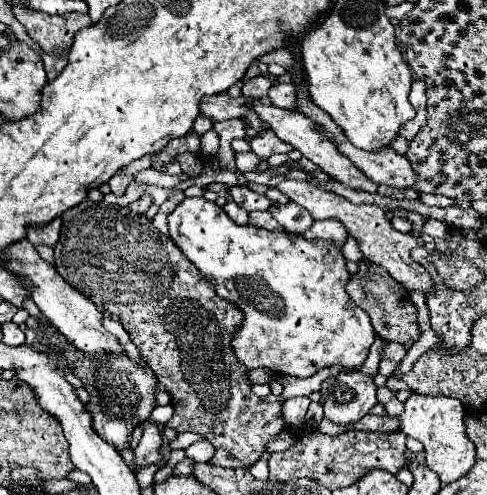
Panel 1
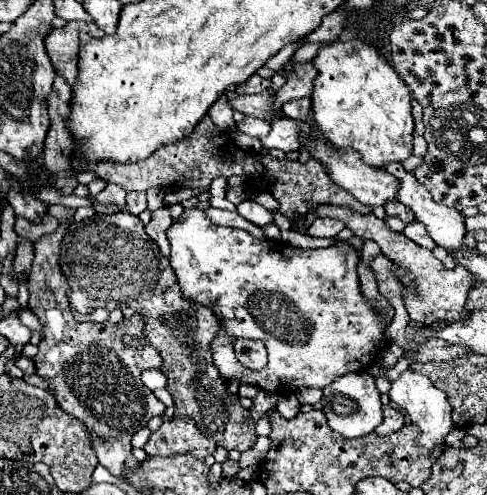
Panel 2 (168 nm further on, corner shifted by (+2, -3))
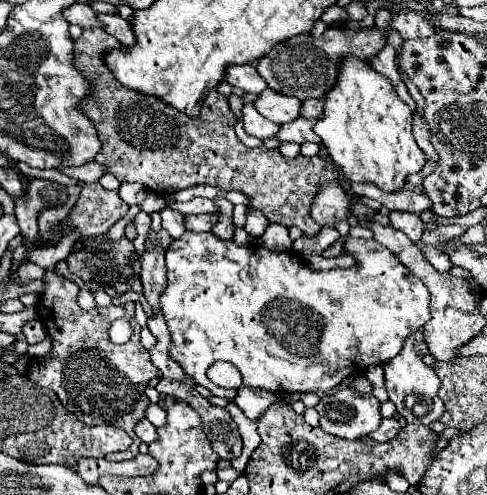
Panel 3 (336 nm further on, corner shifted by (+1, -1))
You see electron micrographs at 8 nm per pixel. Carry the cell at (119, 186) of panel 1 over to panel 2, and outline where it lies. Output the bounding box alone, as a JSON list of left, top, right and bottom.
[87,183,125,215]

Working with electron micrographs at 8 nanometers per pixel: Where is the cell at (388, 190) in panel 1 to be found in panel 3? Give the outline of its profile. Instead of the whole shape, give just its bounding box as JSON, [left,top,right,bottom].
[390,213,424,241]

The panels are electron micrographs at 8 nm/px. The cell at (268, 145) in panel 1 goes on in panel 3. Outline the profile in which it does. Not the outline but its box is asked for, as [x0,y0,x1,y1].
[274,117,320,145]

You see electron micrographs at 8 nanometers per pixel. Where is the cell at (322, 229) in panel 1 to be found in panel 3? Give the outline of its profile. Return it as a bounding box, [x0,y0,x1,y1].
[310,183,350,227]

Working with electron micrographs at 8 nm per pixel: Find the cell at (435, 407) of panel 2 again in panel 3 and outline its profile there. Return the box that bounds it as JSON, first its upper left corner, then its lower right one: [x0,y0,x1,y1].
[384,331,444,423]

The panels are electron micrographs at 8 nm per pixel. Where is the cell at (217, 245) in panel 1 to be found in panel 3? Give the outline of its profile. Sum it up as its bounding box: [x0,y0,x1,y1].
[160,231,430,399]

